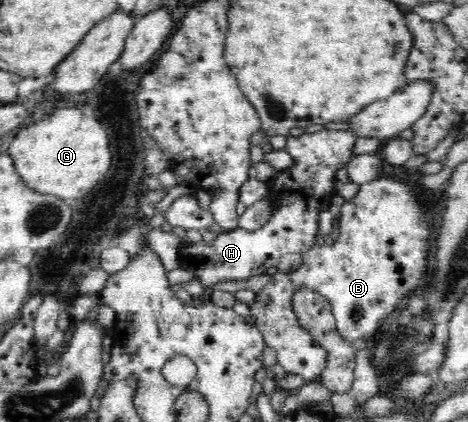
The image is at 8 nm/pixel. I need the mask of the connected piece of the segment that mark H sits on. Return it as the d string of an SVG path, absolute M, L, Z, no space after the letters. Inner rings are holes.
M322 130L314 133L304 133L299 136L287 136L285 151L294 157L294 166L288 170L277 172L276 176L267 182L269 192L266 200L272 203L276 210L270 222L258 230L245 230L240 227L218 234L212 242L183 243L177 246L177 255L181 262L182 270L190 272L198 285L207 293L210 286L218 282L246 281L253 276L264 275L270 267L278 266L284 253L297 252L302 254L312 243L315 243L317 228L316 217L320 209L326 209L328 200L333 196L332 181L335 179L336 170L342 168L352 158L350 149L355 137L345 130Z

